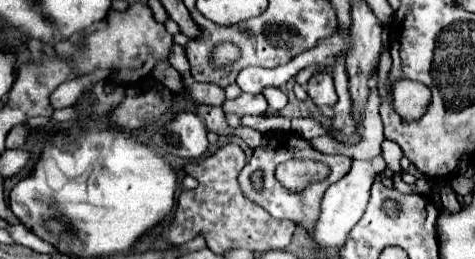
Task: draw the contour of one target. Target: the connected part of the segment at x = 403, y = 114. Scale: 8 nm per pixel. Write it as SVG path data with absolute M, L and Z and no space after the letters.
M411 79L393 83L393 109L403 121L417 121L429 107L431 89Z

